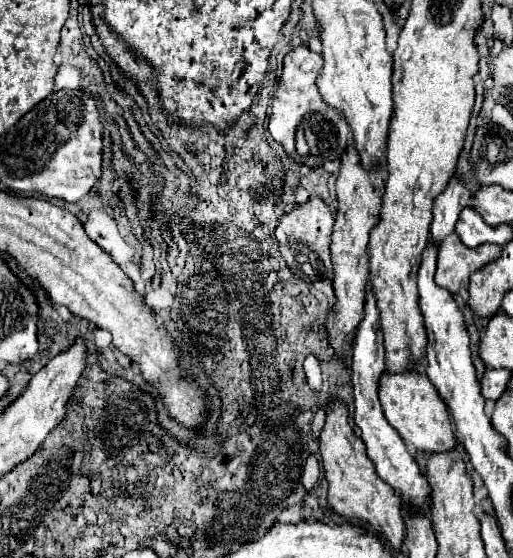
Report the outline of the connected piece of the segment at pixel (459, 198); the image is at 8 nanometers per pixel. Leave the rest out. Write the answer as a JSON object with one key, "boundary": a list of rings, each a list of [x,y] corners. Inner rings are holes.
{"boundary":[[[452,178],[446,190],[436,198],[434,210],[432,210],[434,220],[430,226],[432,244],[436,248],[440,248],[446,236],[454,234],[454,224],[458,222],[462,208],[468,206],[468,198],[470,198],[470,190],[464,184],[460,184],[456,178]]]}

